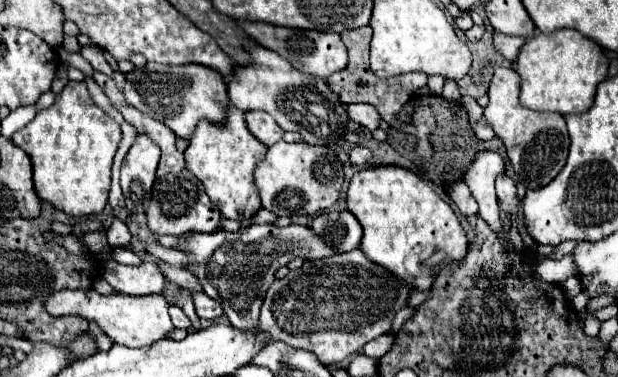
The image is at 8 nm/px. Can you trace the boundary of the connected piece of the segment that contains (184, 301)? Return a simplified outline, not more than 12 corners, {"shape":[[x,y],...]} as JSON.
{"shape":[[176,288],[170,302],[190,316],[192,326],[200,330],[200,318],[192,306],[192,292]]}

